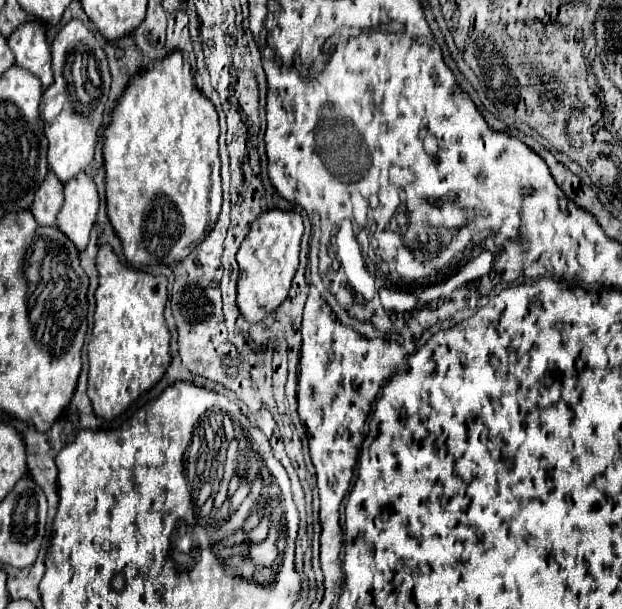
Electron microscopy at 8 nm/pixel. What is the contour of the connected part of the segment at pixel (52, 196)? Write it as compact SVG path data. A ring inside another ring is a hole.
M48 172L40 188L36 190L30 212L38 224L54 226L60 206L62 206L62 182L54 176L54 172Z

